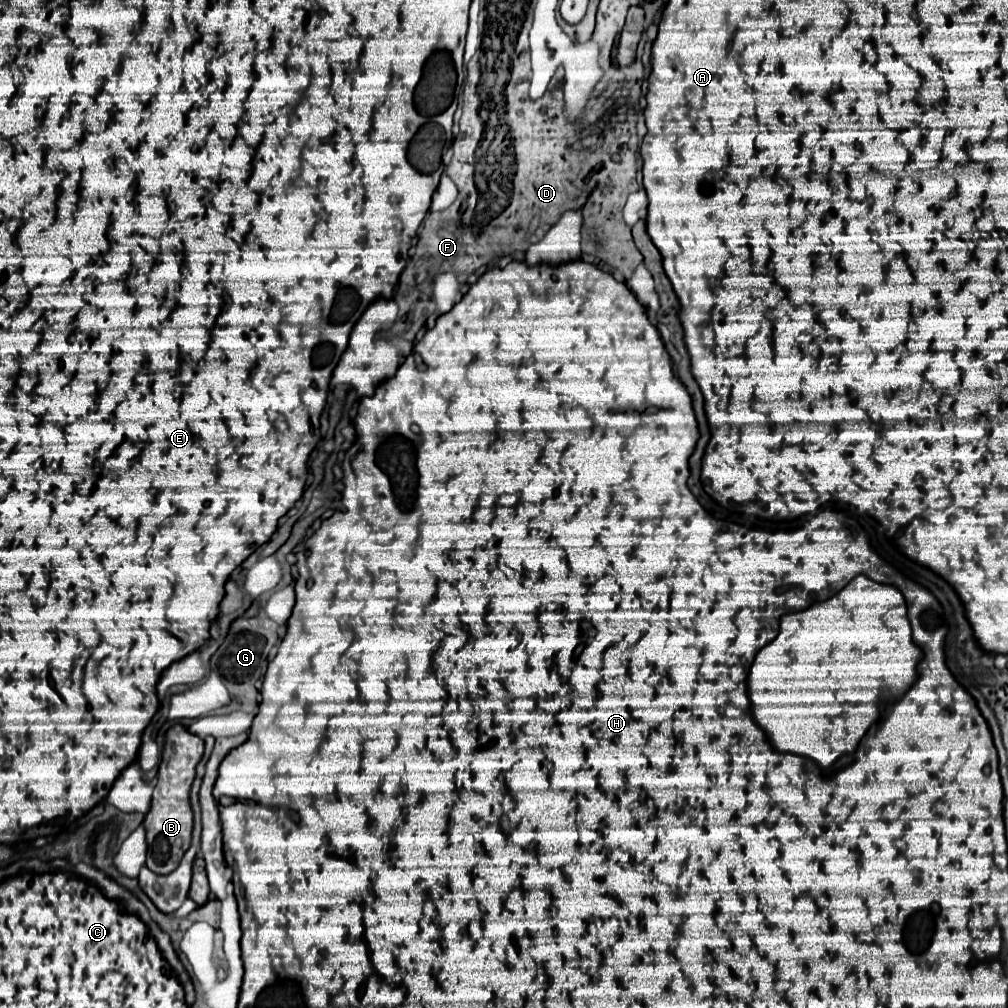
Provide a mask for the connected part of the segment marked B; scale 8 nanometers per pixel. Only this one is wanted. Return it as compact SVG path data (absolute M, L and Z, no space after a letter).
M174 725L166 733L166 743L162 749L162 763L158 767L158 783L154 787L152 809L144 819L146 839L148 839L148 861L146 867L156 875L166 875L178 867L182 855L192 843L194 815L190 807L190 787L196 777L196 765L204 755L204 741L188 733L182 725Z

